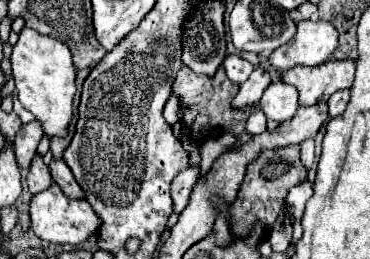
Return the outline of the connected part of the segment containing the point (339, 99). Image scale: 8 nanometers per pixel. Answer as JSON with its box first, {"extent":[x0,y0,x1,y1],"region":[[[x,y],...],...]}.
{"extent":[327,90,349,118],"region":[[[339,90],[335,92],[327,104],[329,104],[329,118],[335,118],[335,116],[341,116],[347,108],[347,102],[349,102],[349,90]]]}

